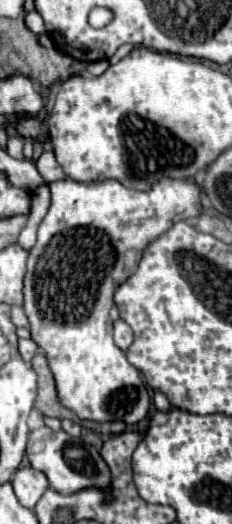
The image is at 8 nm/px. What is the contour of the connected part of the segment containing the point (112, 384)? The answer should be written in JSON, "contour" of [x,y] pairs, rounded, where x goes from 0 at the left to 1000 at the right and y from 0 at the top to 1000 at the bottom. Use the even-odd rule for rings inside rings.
{"contour":[[[703,338],[685,342],[668,353],[651,353],[642,365],[591,365],[591,361],[556,361],[530,349],[496,345],[496,342],[435,342],[435,345],[401,345],[401,349],[341,349],[315,342],[272,342],[272,345],[237,345],[211,353],[220,357],[220,395],[203,403],[203,410],[185,414],[168,441],[159,441],[159,464],[125,483],[125,498],[116,498],[116,525],[108,525],[108,601],[125,609],[125,628],[134,628],[134,647],[194,670],[211,700],[228,708],[237,731],[246,731],[246,754],[263,761],[263,769],[280,777],[297,777],[341,800],[392,800],[392,803],[530,803],[547,811],[599,807],[608,800],[625,800],[642,792],[651,781],[651,758],[642,746],[625,742],[625,731],[608,723],[608,712],[547,689],[539,674],[487,655],[487,613],[470,605],[470,594],[487,586],[487,559],[496,552],[591,513],[591,502],[608,494],[608,483],[625,479],[634,464],[651,464],[668,452],[685,452],[694,445],[711,445],[754,422],[797,422],[823,414],[858,414],[875,406],[866,395],[866,376],[884,372],[884,361],[866,353],[849,353],[841,345],[806,345],[806,342],[737,342],[737,338]],[[547,483],[582,483],[582,502],[565,510],[547,510]]]}

